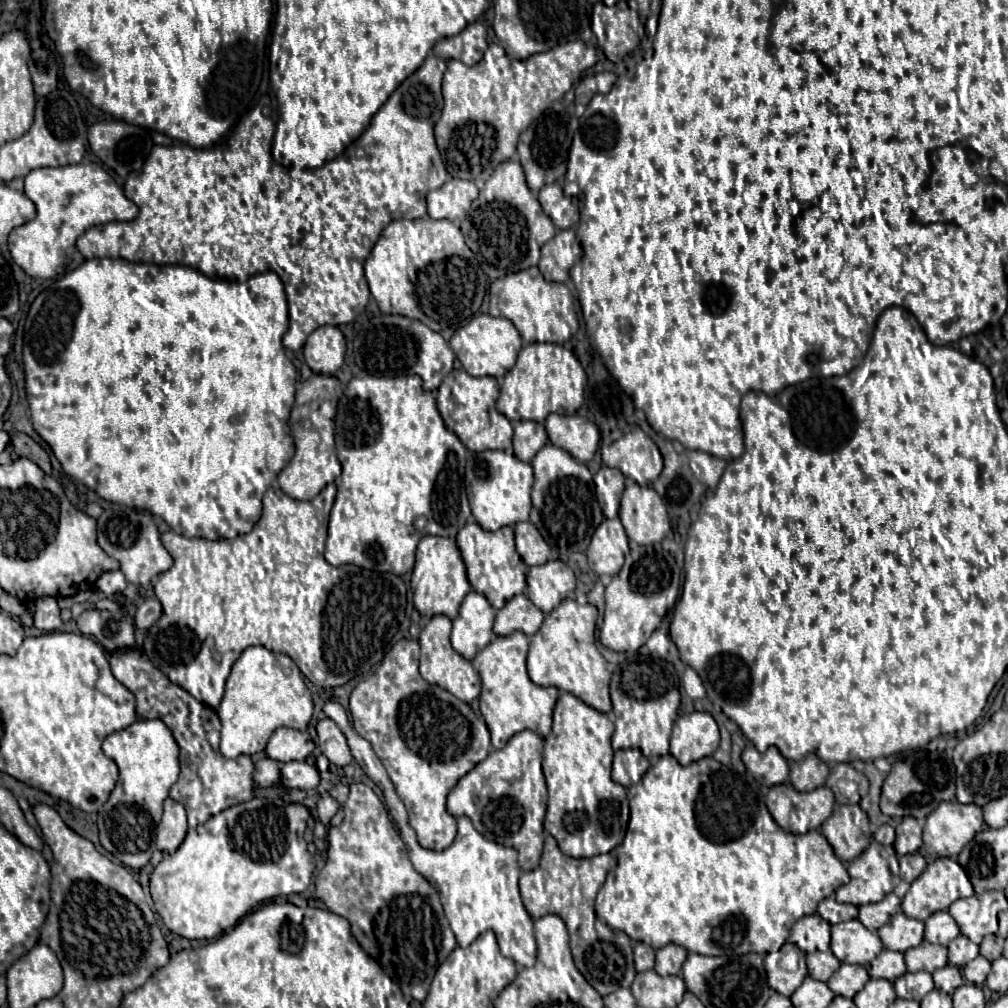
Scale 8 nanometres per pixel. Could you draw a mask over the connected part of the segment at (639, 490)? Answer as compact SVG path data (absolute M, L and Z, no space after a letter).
M626 480L620 520L628 538L636 544L662 542L670 532L670 518L660 494L652 486L640 486L634 480Z

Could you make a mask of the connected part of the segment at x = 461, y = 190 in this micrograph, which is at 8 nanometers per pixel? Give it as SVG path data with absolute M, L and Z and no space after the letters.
M452 178L440 188L428 192L428 216L430 218L446 218L446 220L462 220L468 214L472 200L476 200L478 188L472 180Z

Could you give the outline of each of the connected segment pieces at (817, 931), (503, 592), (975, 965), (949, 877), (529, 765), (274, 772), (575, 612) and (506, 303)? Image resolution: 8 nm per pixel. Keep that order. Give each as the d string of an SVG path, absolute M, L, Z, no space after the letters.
M818 914L804 916L792 926L788 942L796 944L802 952L826 952L830 950L830 924Z
M468 522L464 528L460 528L456 536L456 544L460 548L460 554L466 564L466 574L472 584L472 588L488 598L488 602L498 610L502 608L512 596L526 590L526 574L528 566L520 558L514 546L514 528L504 526L496 532L482 530L476 522Z
M978 956L976 960L972 960L972 962L968 962L968 964L964 966L964 978L966 978L968 982L978 984L978 986L986 982L988 972L990 972L990 962L988 962L984 956Z
M938 858L932 864L926 866L926 870L910 884L904 900L902 900L902 912L910 918L916 920L926 920L928 916L932 916L938 910L948 910L948 906L962 898L962 896L972 896L974 888L968 880L964 868L960 868L960 864L952 858Z
M524 730L518 732L508 740L508 744L500 750L492 750L486 760L476 764L466 776L458 780L458 784L448 794L448 812L458 816L468 816L474 824L474 828L488 840L512 846L520 852L520 868L522 870L534 870L540 854L542 854L542 842L544 842L544 814L546 814L546 782L542 774L542 738L536 732Z
M268 756L258 760L256 772L254 772L254 782L262 788L268 788L268 786L274 786L276 782L280 782L280 764L276 764L276 760L268 760Z
M566 598L550 614L546 614L540 632L532 636L528 650L528 676L538 686L556 686L558 690L578 696L588 706L598 712L608 714L612 710L610 702L610 672L606 670L606 660L596 648L596 616L598 610L592 604L578 604Z
M536 266L508 274L490 284L490 310L492 316L504 316L514 322L526 342L556 342L564 344L578 328L573 297L566 284L548 282Z

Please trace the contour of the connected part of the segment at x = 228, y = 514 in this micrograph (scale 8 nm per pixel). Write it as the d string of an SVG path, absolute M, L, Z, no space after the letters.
M112 258L86 260L82 266L58 278L50 288L38 294L24 324L24 372L32 426L52 448L64 472L86 484L100 498L130 508L148 510L160 516L170 528L174 528L174 532L188 538L218 540L242 536L250 532L260 520L262 496L294 452L292 436L288 430L288 416L294 404L296 368L286 358L282 346L282 336L286 330L288 302L282 280L274 272L256 274L246 282L228 282L210 280L202 272L188 266L132 264Z

